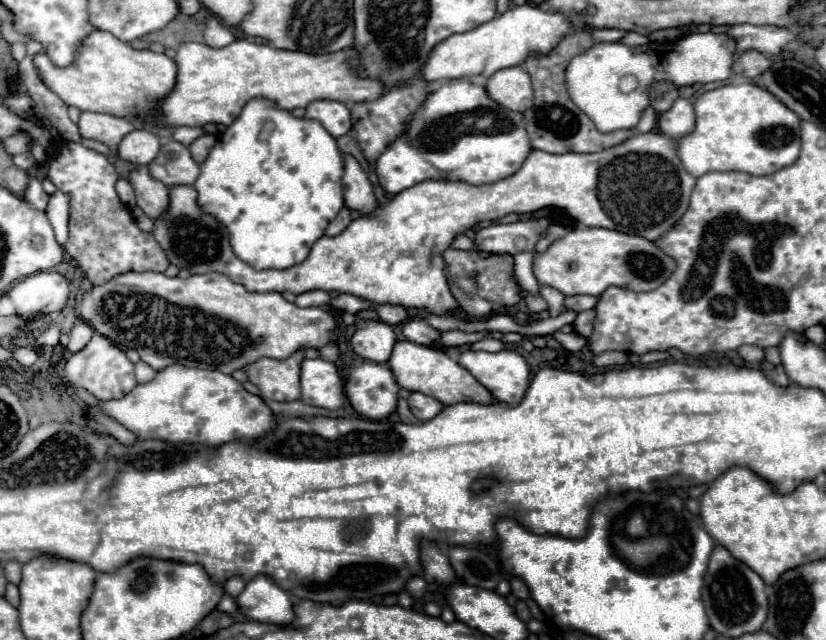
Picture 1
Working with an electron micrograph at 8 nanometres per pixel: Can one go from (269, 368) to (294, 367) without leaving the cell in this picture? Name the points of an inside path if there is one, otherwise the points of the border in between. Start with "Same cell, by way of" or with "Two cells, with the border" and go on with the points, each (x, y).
Same cell, by way of (270, 365), (288, 374)

